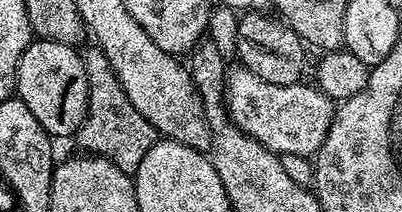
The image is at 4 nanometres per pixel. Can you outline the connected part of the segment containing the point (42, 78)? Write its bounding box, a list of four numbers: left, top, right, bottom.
[16,38,89,137]

